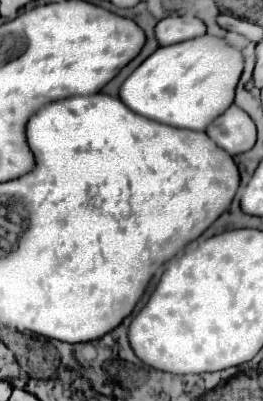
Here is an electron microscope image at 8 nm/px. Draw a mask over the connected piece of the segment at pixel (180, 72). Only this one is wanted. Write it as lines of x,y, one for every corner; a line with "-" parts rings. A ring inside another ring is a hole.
201,35
183,43
175,43
169,47
159,47
153,55
149,55
121,85
119,97
121,101
131,107
131,111
179,129
193,129
193,131
203,131
221,111
225,111
233,103
235,87
243,71
243,55
239,49
227,45
219,37
211,35

